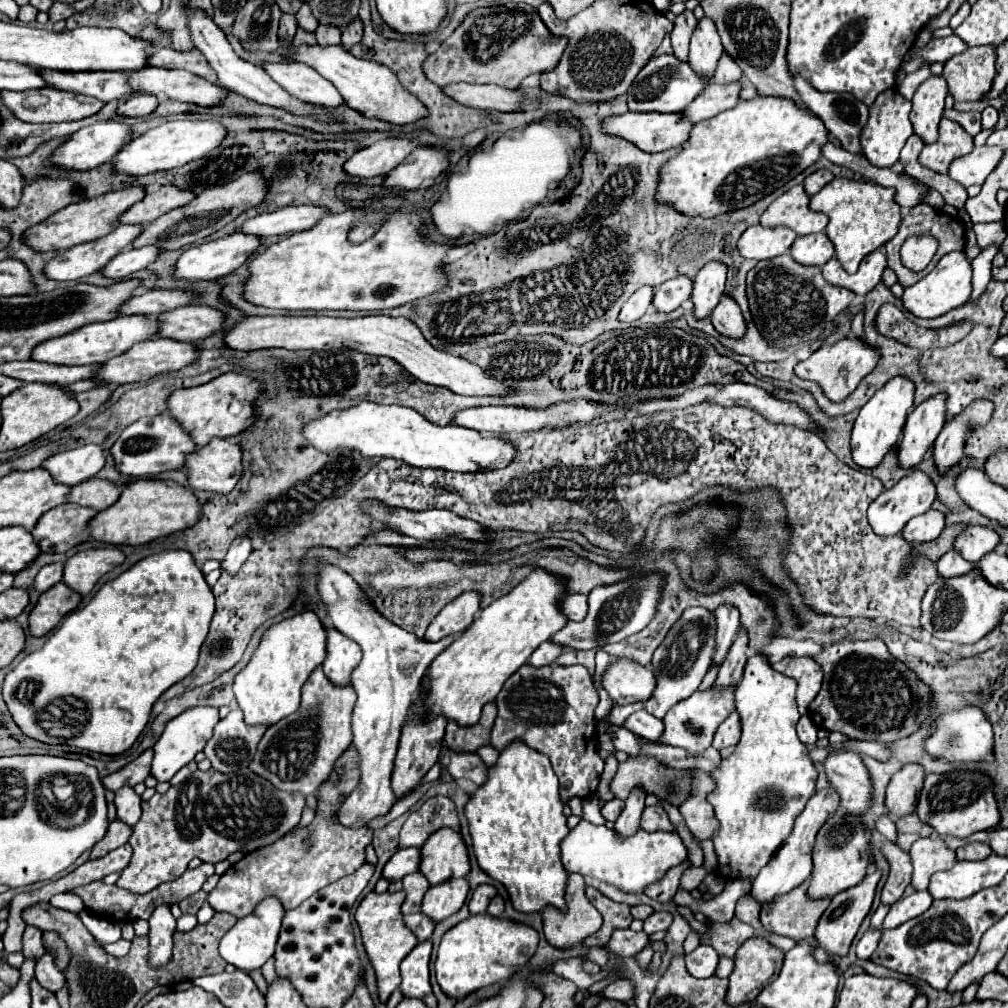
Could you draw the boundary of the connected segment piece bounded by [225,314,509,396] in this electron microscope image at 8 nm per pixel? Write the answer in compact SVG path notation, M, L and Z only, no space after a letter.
M369 314L359 318L331 318L331 316L251 316L245 318L241 324L237 324L233 330L227 332L225 344L233 350L261 350L261 348L287 348L287 350L333 350L333 348L353 348L365 354L373 356L387 356L397 360L411 376L415 376L421 382L435 384L435 386L447 386L455 394L491 394L491 396L503 396L509 394L507 386L503 386L499 380L487 376L479 366L471 364L465 358L453 356L449 352L433 348L421 334L421 330L407 318L391 318L381 314Z

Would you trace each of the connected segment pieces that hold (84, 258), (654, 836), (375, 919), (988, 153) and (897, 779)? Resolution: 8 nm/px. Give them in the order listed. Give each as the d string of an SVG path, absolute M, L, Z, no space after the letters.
M121 224L99 240L77 244L75 248L57 254L47 262L45 274L53 280L79 280L83 276L89 276L101 270L111 258L115 258L115 254L131 248L131 242L135 242L141 232L143 226Z
M581 820L561 842L561 860L567 872L577 872L583 876L607 882L621 892L641 894L653 882L659 882L669 868L679 866L689 860L689 852L677 832L647 832L639 828L631 838L615 834L613 828L595 826Z
M371 892L361 900L361 904L357 906L357 912L355 912L355 920L357 920L359 930L361 930L361 940L363 940L365 952L369 956L371 966L373 966L375 976L377 976L377 990L379 990L381 1002L387 1002L391 992L397 990L397 986L401 984L399 964L417 946L415 934L411 930L407 930L403 924L403 916L401 916L403 900L405 900L403 892L395 892L395 894Z
M975 146L971 154L957 158L951 162L947 174L961 186L969 188L973 184L983 184L985 178L993 172L997 162L1001 160L1003 150L1001 148L987 148L987 146Z
M907 764L891 778L887 786L887 798L885 798L889 816L901 818L915 812L915 802L919 790L923 788L923 778L925 772L923 766L919 764Z

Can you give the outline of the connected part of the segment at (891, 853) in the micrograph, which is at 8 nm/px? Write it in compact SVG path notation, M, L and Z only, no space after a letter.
M883 842L881 852L889 862L889 876L881 890L881 902L895 904L911 882L911 870L913 870L911 860L909 860L909 854L899 850L899 846L893 842Z

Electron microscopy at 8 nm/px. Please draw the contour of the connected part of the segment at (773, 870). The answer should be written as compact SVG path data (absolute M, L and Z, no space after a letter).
M819 790L813 794L813 798L807 802L805 810L795 818L795 824L793 824L793 830L791 830L787 842L777 850L777 854L769 860L769 864L753 880L751 896L761 906L771 904L771 900L791 892L795 886L803 884L809 878L809 874L811 874L811 850L813 850L815 834L819 832L823 822L829 818L829 814L833 814L837 810L837 806L839 806L839 796L833 790Z

